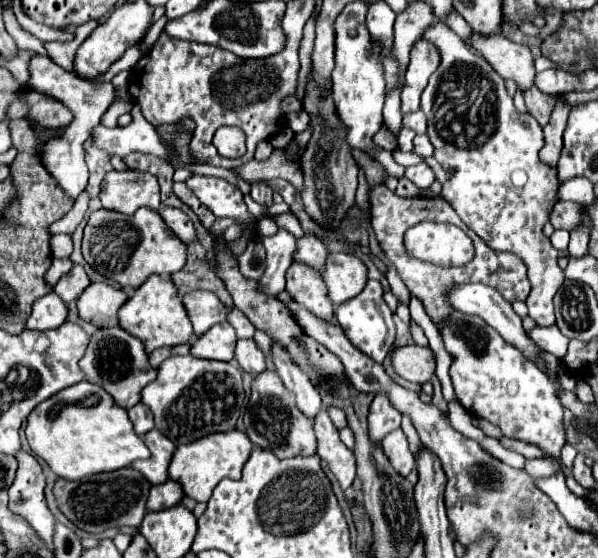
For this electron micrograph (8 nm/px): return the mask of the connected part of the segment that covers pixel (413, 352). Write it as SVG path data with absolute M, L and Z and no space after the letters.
M405 345L393 351L395 371L413 383L427 383L435 373L435 353L429 347Z

